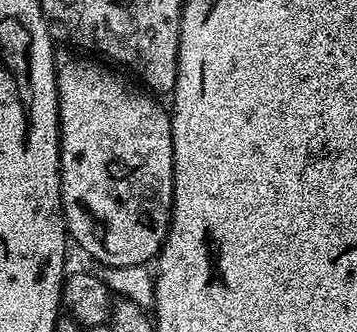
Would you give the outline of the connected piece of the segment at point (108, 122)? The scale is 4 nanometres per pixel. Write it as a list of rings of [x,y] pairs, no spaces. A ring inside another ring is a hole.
[[[61,49],[53,56],[57,70],[57,126],[61,144],[61,211],[65,215],[65,230],[68,238],[73,239],[93,259],[98,259],[101,267],[122,267],[123,265],[149,265],[161,254],[165,237],[169,234],[169,222],[173,216],[173,142],[171,141],[170,112],[156,103],[152,94],[146,93],[140,86],[132,87],[124,83],[113,71],[104,67],[104,62],[96,63],[93,59],[84,59],[84,54],[68,55],[68,50]]]

